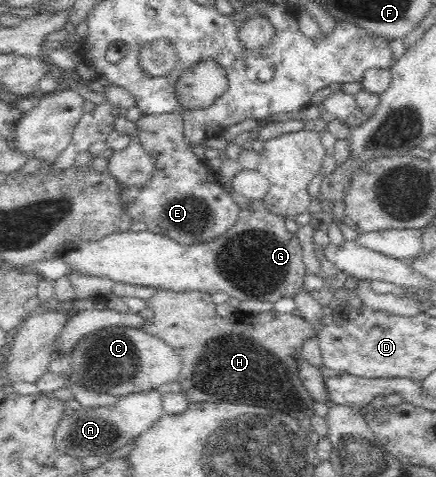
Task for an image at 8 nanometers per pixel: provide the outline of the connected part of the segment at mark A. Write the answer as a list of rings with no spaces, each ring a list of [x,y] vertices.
[[[159,390],[133,392],[119,396],[116,398],[115,405],[112,406],[98,408],[81,406],[79,409],[74,409],[73,413],[63,413],[55,430],[54,446],[57,451],[71,455],[73,458],[111,454],[153,427],[163,412]]]

